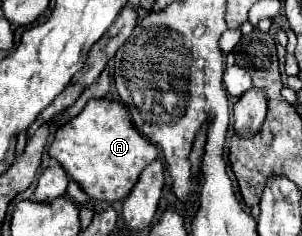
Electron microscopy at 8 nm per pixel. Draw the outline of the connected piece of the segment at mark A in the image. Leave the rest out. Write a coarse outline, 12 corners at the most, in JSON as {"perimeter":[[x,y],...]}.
{"perimeter":[[91,98],[49,154],[91,200],[123,200],[157,148]]}

